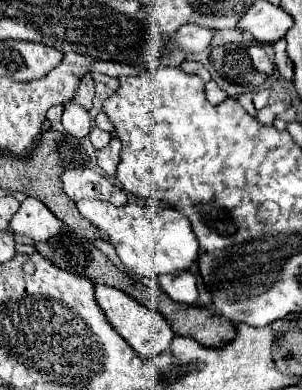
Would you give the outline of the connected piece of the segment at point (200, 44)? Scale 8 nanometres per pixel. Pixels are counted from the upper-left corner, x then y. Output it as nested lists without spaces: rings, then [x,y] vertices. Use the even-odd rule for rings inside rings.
[[[197,24],[183,26],[171,38],[169,46],[173,46],[173,54],[169,54],[169,60],[165,58],[165,62],[161,66],[179,66],[189,52],[205,50],[211,44],[215,32],[217,30],[213,30],[213,28],[203,28],[203,26],[197,26]]]

